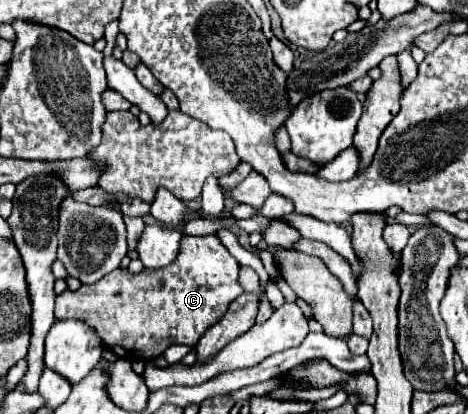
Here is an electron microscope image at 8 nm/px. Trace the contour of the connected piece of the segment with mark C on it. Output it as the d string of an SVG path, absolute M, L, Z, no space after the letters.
M215 234L183 236L179 256L169 268L157 272L143 270L141 274L131 274L129 270L117 268L93 286L81 286L75 292L65 290L63 294L57 296L55 318L85 320L91 328L97 330L103 344L111 348L119 358L153 360L161 356L171 344L185 344L193 348L197 340L203 336L203 332L225 316L231 300L243 294L243 288L237 282L237 272L239 272L239 262L221 244L219 236Z

